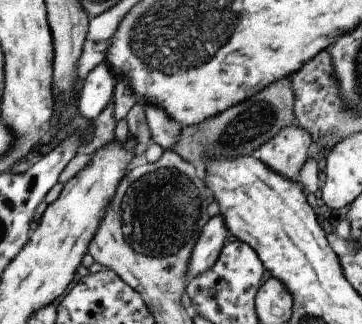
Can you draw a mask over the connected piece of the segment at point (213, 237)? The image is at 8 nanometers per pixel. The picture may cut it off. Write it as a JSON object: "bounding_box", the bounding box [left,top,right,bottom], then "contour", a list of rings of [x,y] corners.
{"bounding_box":[186,213,227,279],"contour":[[[219,213],[208,218],[200,230],[197,242],[193,245],[186,273],[187,279],[202,273],[214,263],[214,260],[217,260],[218,254],[223,248],[223,238],[227,236],[227,231]]]}

